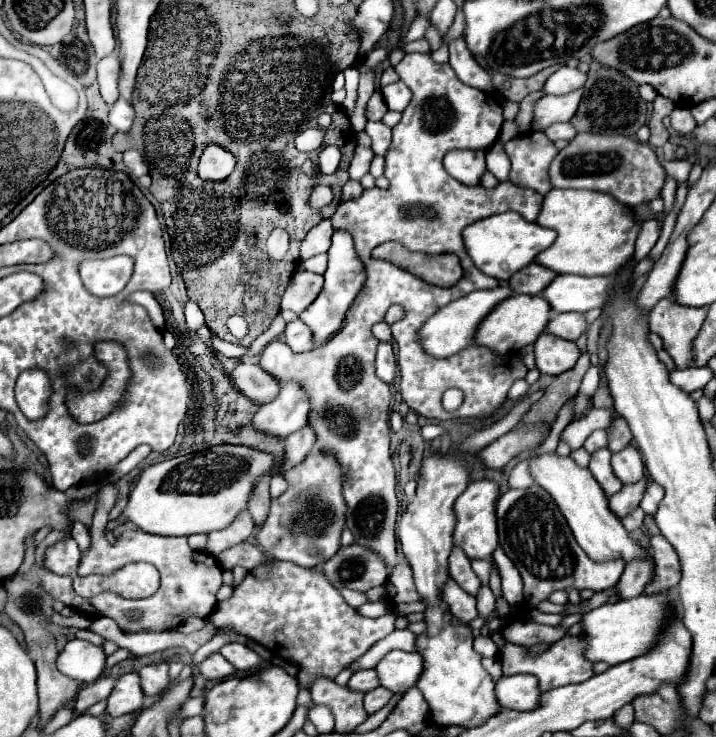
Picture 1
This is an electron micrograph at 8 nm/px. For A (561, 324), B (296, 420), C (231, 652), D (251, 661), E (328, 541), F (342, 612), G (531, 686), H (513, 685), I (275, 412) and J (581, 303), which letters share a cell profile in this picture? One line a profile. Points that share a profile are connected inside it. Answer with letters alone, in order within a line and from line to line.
A
B I
C D
E
F
G H
J

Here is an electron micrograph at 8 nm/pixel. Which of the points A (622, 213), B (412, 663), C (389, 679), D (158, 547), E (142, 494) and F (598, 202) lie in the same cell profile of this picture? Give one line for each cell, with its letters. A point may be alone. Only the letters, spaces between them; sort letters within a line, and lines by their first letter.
A F
B C
D
E

